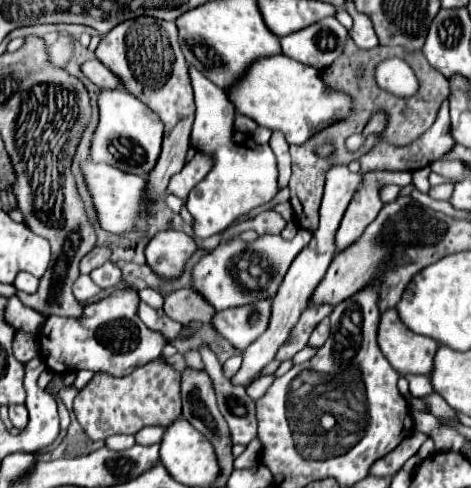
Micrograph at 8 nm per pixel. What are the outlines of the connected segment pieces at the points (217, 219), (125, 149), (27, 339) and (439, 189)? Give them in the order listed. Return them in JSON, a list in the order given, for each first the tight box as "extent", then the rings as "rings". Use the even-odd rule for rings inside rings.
[{"extent":[187,66,279,238],"rings":[[[189,66],[189,78],[195,96],[195,124],[191,132],[191,142],[197,150],[207,152],[215,158],[213,170],[189,192],[187,208],[193,216],[193,234],[195,238],[209,238],[213,234],[229,228],[237,218],[249,214],[251,210],[269,204],[279,192],[277,186],[277,160],[269,144],[255,144],[249,134],[241,134],[233,128],[235,108],[221,92],[205,78],[199,70]],[[203,214],[203,218],[201,218]]]},{"extent":[89,88,163,176],"rings":[[[123,88],[101,90],[97,96],[97,104],[99,104],[99,124],[91,138],[89,158],[93,162],[111,164],[123,172],[147,176],[161,152],[163,122],[157,118],[153,110],[149,110],[143,102],[139,102],[133,94],[129,94]]]},{"extent":[13,332,37,364],"rings":[[[17,332],[15,334],[15,342],[13,342],[13,356],[21,362],[27,364],[31,358],[37,356],[37,342],[35,336],[29,336],[25,332]]]},{"extent":[429,184,453,200],"rings":[[[441,184],[441,186],[433,186],[429,190],[429,196],[435,200],[449,200],[453,194],[453,184]]]}]

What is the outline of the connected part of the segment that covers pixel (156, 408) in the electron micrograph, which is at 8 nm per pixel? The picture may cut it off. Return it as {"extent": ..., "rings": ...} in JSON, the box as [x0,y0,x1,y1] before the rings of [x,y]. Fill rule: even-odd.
{"extent":[73,358,181,440],"rings":[[[161,358],[123,378],[95,374],[77,394],[73,412],[91,440],[105,440],[111,434],[137,434],[145,426],[169,426],[181,416],[181,374]]]}

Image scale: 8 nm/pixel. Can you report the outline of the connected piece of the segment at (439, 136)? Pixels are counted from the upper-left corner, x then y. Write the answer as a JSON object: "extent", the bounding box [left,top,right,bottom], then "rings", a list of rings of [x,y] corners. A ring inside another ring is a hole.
{"extent":[359,100,455,172],"rings":[[[443,100],[433,126],[425,134],[421,134],[415,142],[411,142],[407,146],[393,146],[393,144],[379,140],[365,156],[359,158],[359,162],[361,162],[363,172],[371,172],[371,170],[407,170],[407,172],[413,172],[413,170],[419,170],[419,168],[429,166],[431,162],[439,160],[439,158],[443,158],[447,152],[453,150],[453,146],[455,146],[455,142],[453,142],[453,136],[449,134],[449,100]]]}

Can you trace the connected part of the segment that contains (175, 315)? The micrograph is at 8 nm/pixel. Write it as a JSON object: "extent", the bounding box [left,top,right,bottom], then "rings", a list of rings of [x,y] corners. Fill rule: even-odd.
{"extent":[163,288,215,324],"rings":[[[191,288],[177,290],[165,298],[163,310],[177,322],[189,322],[189,320],[199,320],[209,324],[215,310],[203,300],[201,294],[197,294]]]}

